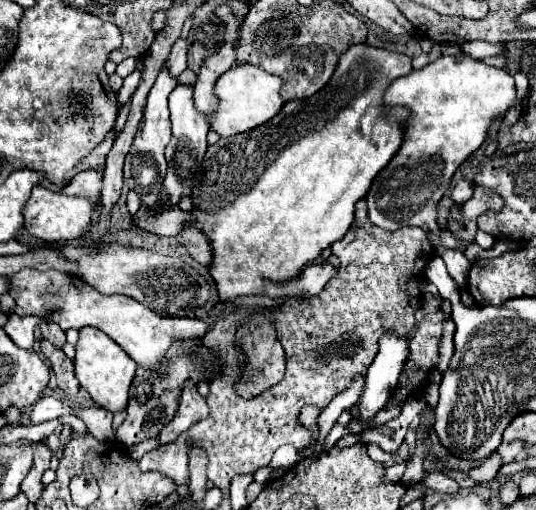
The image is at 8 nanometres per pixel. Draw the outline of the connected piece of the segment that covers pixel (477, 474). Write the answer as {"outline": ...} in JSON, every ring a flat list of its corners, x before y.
{"outline":[[491,453,491,457,489,457,483,465,473,467,473,469,469,471,469,477,471,477,473,481,477,481,477,483,491,481,491,479,497,475,499,467,501,467,501,459,499,459,499,455,497,455,497,453]]}

